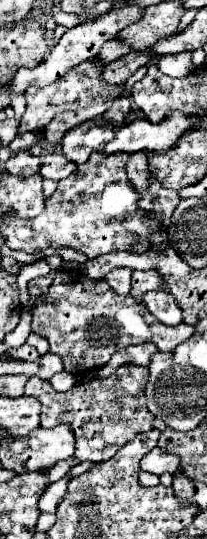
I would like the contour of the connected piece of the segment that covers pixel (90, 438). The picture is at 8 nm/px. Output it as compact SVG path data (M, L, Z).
M121 365L111 377L91 379L77 383L67 393L57 393L49 381L31 377L25 385L25 395L33 395L41 401L41 427L49 429L55 425L69 425L75 433L75 457L79 461L101 463L111 459L121 445L135 439L139 433L151 429L153 415L145 407L145 385L149 369L139 365Z

